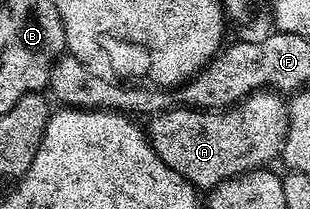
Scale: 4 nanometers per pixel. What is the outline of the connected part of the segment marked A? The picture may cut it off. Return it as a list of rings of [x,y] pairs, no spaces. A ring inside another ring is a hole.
[[[256,90],[252,95],[244,97],[230,108],[223,110],[201,110],[173,106],[166,112],[157,112],[146,124],[146,135],[152,141],[154,154],[166,162],[170,170],[182,174],[192,187],[197,190],[207,190],[243,172],[253,168],[271,165],[272,159],[279,157],[282,152],[282,133],[288,123],[288,104],[283,95],[272,90]]]

